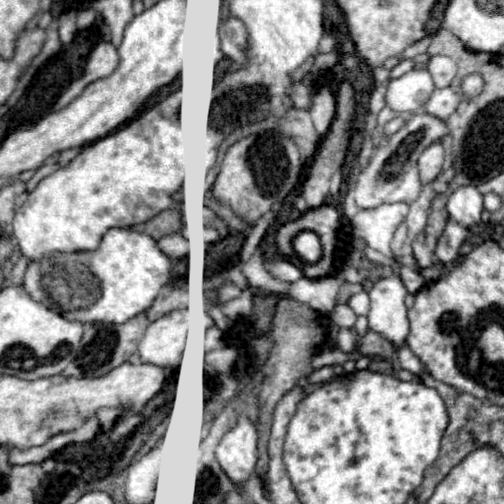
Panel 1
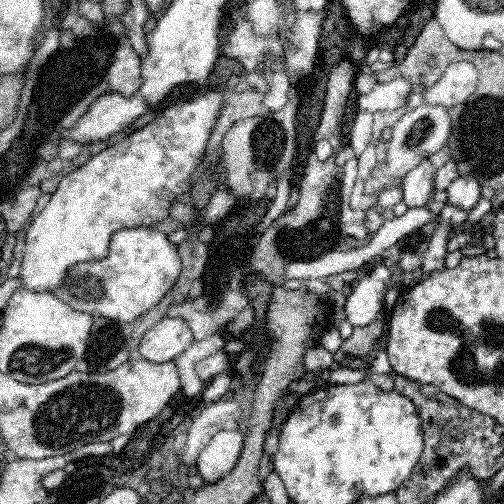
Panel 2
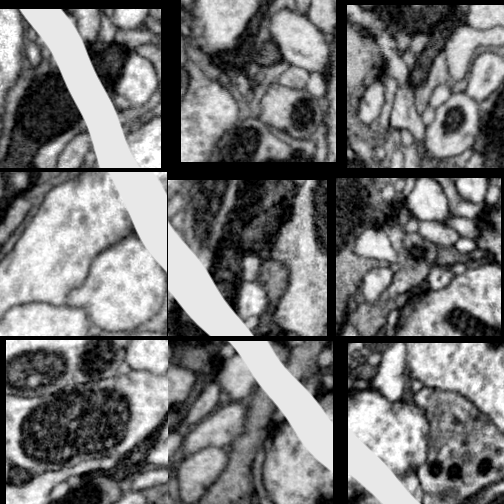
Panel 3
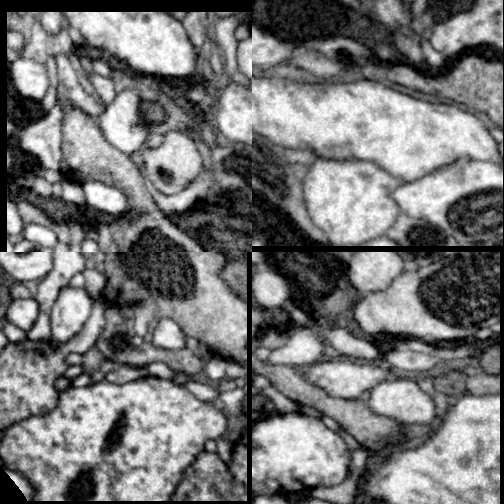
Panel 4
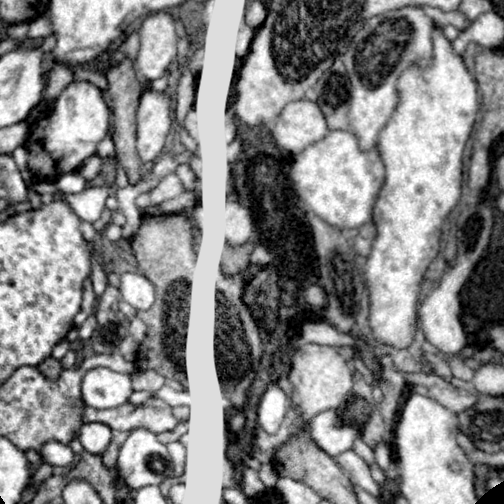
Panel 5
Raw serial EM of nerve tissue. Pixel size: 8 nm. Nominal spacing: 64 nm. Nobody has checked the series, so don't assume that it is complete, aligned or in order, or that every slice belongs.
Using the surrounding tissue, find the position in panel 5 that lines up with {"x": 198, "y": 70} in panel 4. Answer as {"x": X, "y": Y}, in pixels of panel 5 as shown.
{"x": 420, "y": 382}

